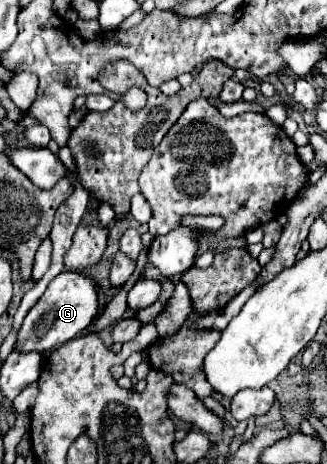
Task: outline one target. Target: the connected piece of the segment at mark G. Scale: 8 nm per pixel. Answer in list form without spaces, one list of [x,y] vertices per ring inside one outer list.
[[[63,271],[59,273],[43,293],[43,297],[31,307],[27,317],[23,319],[19,337],[17,337],[17,351],[49,351],[55,349],[73,337],[77,337],[83,329],[87,329],[97,319],[97,299],[99,299],[99,283],[97,279],[77,273],[77,271]]]

